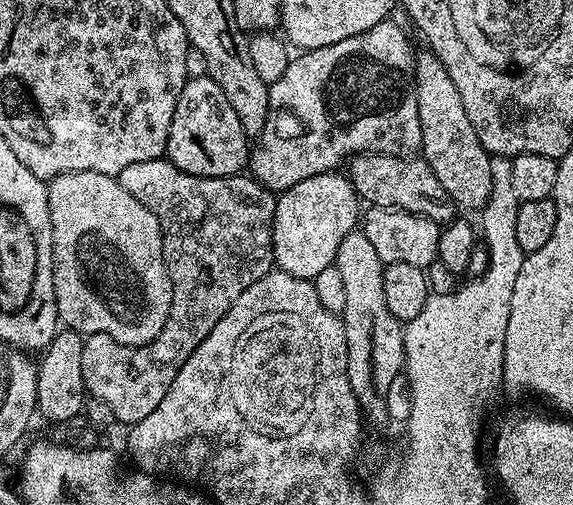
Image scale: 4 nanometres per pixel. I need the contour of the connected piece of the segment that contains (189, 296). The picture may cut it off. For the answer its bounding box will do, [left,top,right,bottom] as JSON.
[81,157,276,427]

